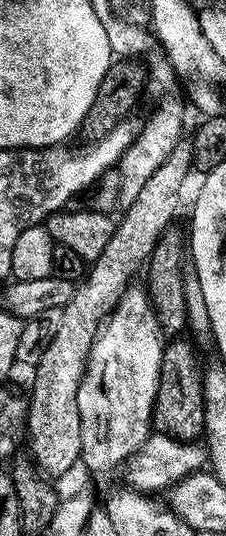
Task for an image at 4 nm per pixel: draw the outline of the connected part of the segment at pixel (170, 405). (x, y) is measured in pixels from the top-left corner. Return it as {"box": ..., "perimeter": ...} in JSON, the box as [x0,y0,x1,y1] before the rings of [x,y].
{"box":[153,337,205,441],"perimeter":[[[177,337],[166,342],[159,377],[159,393],[153,406],[153,425],[160,434],[182,441],[197,441],[205,433],[202,372],[197,371],[197,351],[187,340]]]}

